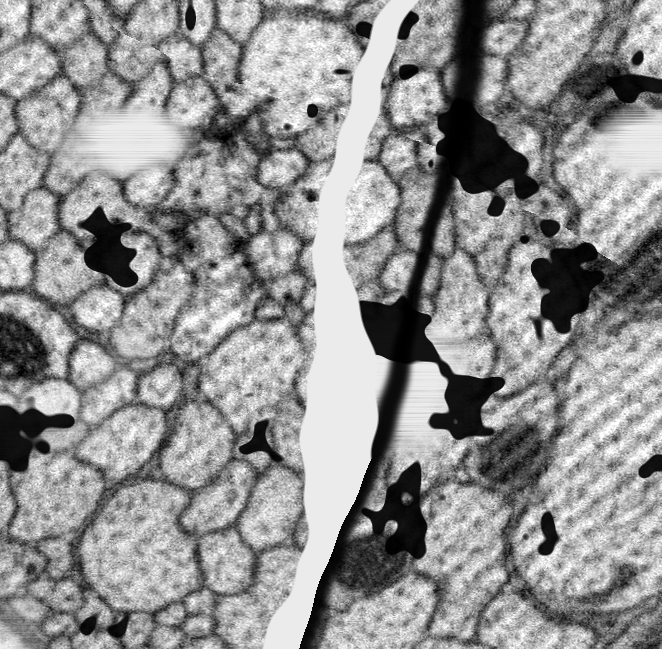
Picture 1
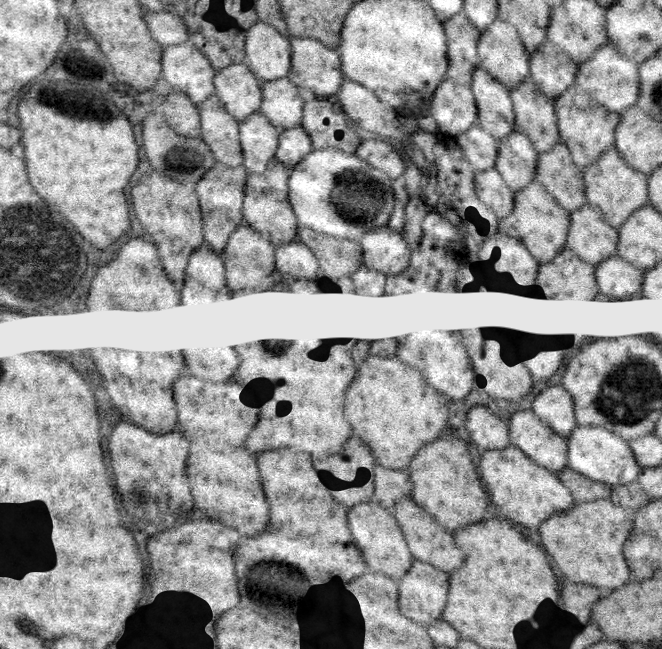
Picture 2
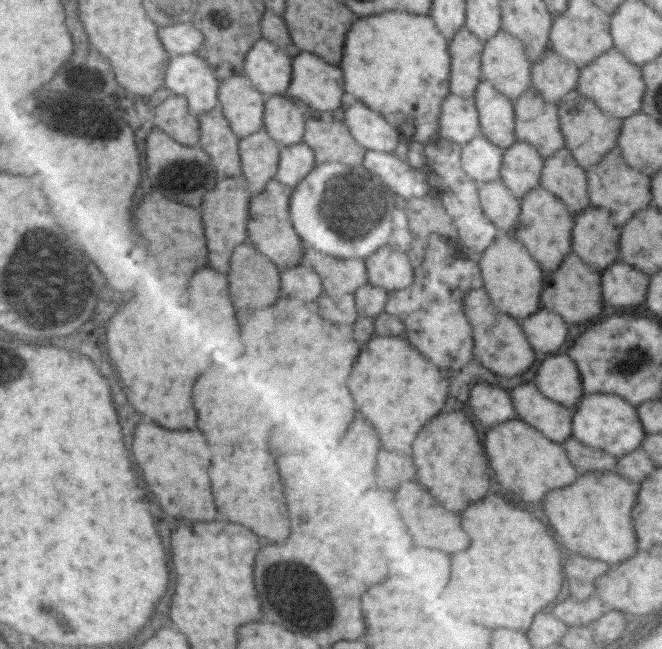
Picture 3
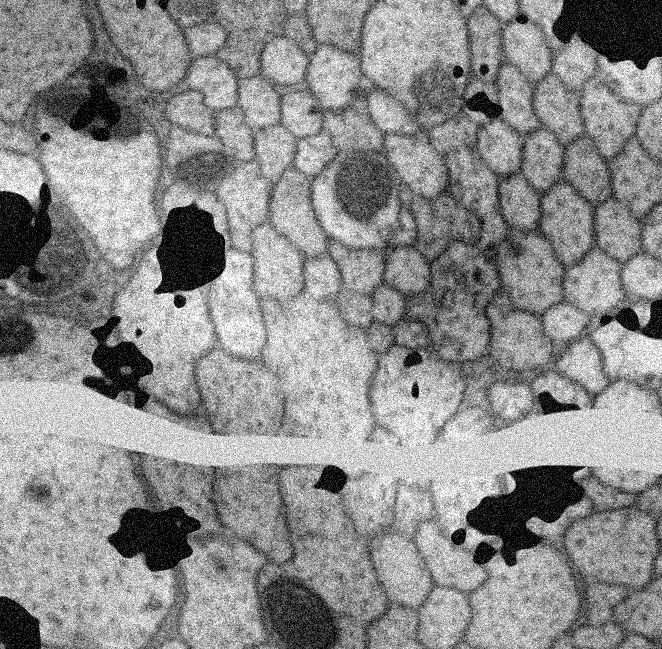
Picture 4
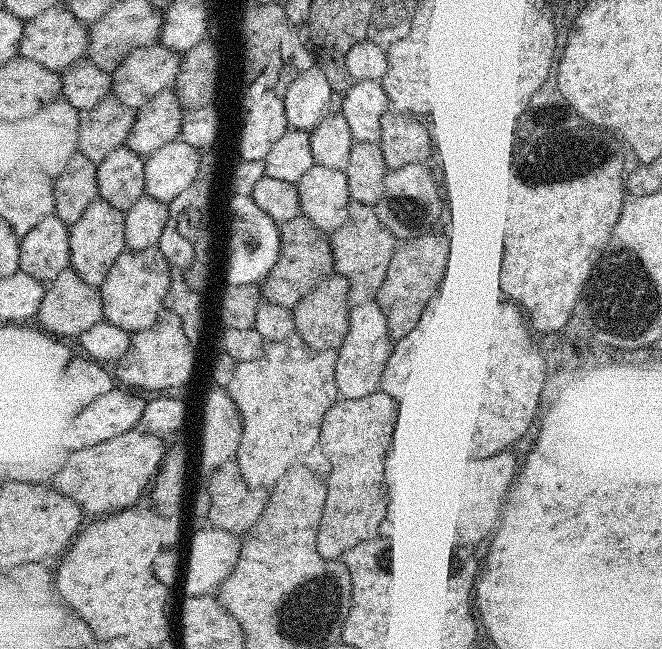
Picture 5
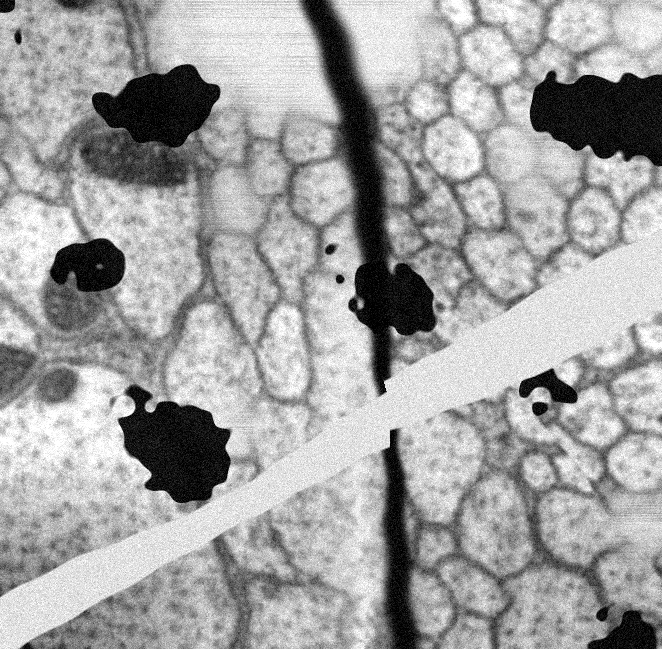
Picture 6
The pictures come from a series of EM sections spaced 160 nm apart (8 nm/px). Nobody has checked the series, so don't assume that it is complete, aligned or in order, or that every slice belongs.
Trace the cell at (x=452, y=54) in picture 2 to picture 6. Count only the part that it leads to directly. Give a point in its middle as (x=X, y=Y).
(x=439, y=45)

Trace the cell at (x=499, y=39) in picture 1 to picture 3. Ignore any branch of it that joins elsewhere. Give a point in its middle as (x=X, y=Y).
(x=184, y=38)

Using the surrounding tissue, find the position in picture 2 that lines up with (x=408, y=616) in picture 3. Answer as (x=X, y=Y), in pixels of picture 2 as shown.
(x=399, y=622)

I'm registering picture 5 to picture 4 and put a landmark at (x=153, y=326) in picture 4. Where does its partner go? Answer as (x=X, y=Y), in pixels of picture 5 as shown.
(x=522, y=372)

